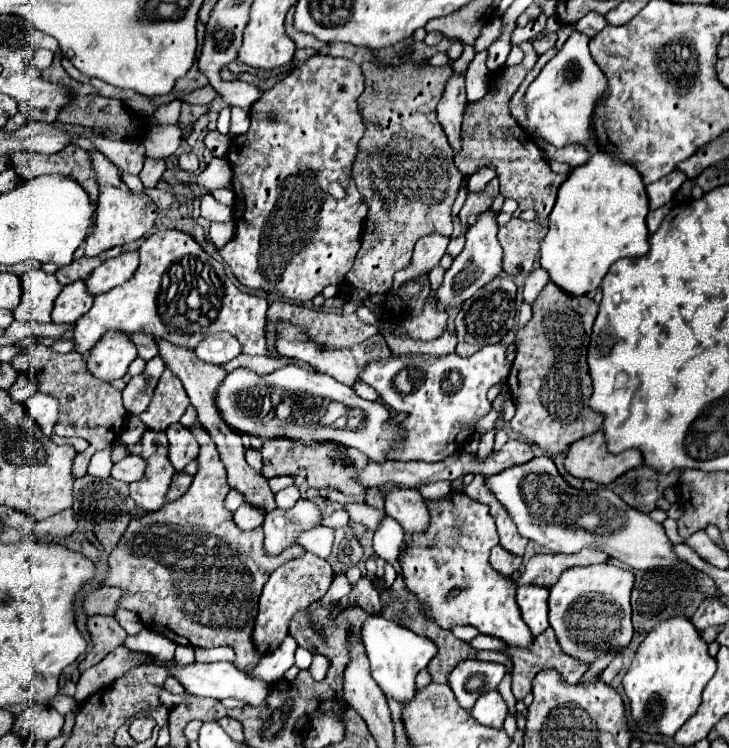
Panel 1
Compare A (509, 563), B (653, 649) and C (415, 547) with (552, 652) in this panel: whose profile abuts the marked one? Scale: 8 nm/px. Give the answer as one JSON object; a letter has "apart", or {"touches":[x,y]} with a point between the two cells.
{"A":"apart","B":"apart","C":{"touches":[524,647]}}

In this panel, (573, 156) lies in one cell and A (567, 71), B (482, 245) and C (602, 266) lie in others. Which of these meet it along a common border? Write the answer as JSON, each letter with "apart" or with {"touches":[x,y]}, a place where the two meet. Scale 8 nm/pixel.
{"A":{"touches":[566,145]},"B":"apart","C":{"touches":[583,163]}}

